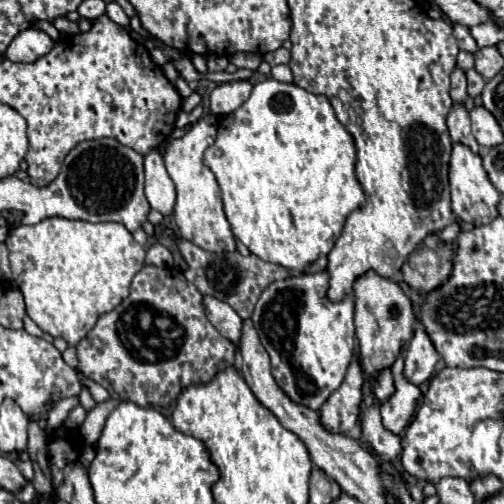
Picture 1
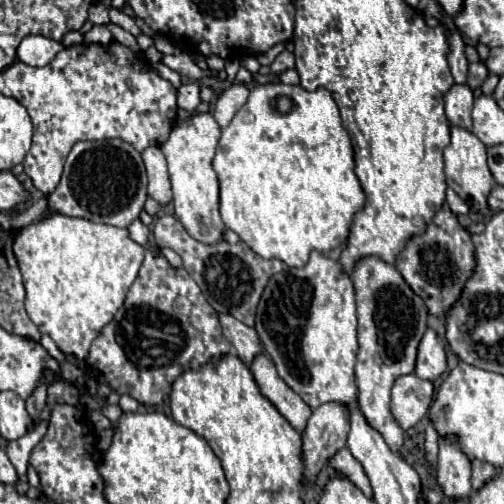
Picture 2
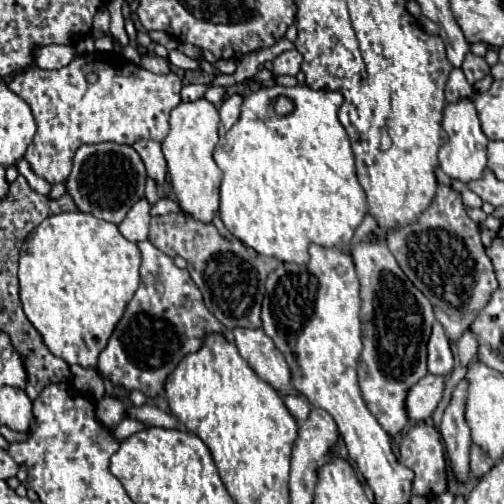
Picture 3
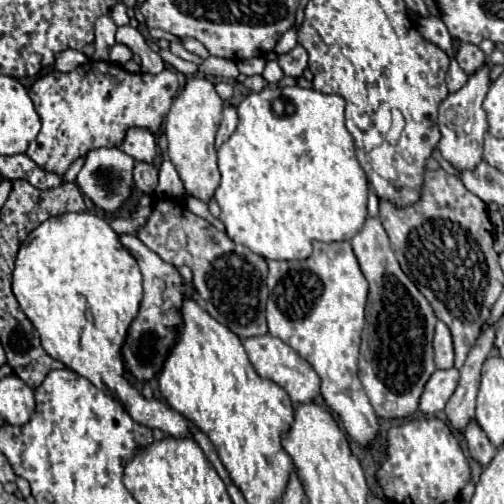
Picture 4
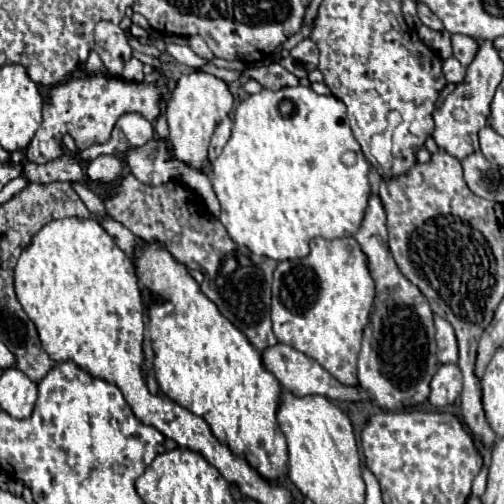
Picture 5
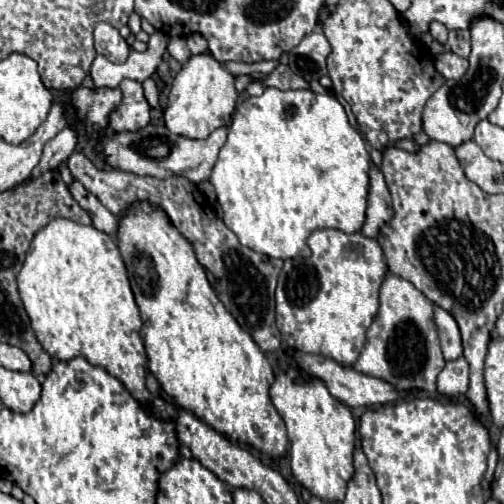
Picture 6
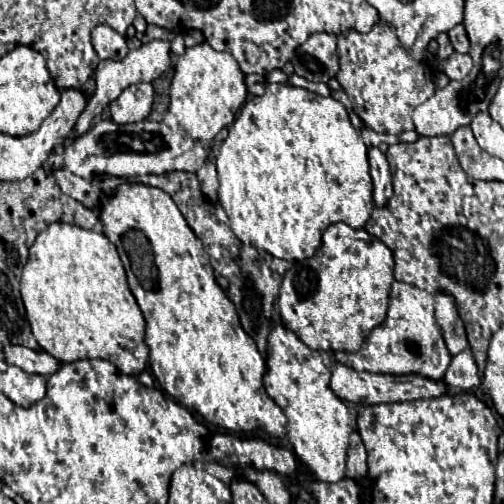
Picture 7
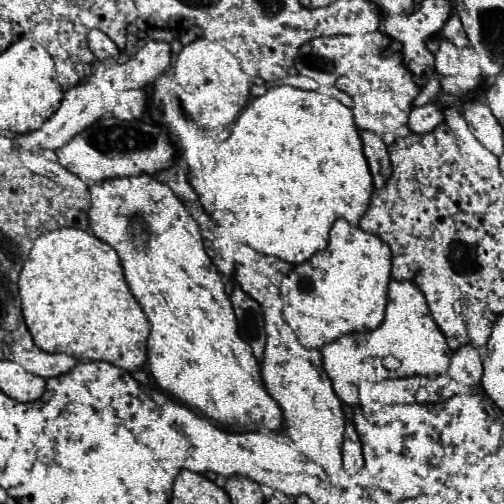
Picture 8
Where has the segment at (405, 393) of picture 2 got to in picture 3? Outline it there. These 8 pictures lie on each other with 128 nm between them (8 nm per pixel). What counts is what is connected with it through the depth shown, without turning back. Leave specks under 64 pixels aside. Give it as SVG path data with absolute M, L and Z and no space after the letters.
M424 376L424 380L418 380L410 390L404 400L408 420L410 422L422 422L432 416L436 410L444 390L444 378L442 376Z

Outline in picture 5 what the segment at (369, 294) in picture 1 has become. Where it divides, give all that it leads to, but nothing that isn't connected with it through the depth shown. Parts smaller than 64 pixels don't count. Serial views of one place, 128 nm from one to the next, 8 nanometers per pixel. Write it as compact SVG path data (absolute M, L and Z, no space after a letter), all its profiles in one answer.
M378 196L368 202L366 216L356 242L368 260L368 270L376 282L376 298L370 312L370 324L364 332L362 352L358 356L358 382L368 392L374 406L396 412L406 406L422 404L430 394L430 380L438 370L432 310L426 296L398 270L388 250L386 212Z

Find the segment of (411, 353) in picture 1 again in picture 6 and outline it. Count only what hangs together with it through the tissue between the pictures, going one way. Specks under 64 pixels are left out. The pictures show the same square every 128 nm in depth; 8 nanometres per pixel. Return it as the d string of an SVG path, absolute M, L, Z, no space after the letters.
M442 308L434 310L434 322L438 326L438 338L440 348L444 354L444 360L456 360L462 356L462 340L456 320Z

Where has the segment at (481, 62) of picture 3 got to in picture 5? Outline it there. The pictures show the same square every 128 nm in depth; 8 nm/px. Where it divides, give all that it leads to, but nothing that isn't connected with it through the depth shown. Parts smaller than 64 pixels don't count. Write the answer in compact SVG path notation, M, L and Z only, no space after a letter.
M454 34L454 36L452 36L452 48L454 48L454 58L456 58L460 64L468 66L468 64L474 60L474 56L476 56L476 48L480 48L480 42L476 42L476 40L470 38L470 36Z

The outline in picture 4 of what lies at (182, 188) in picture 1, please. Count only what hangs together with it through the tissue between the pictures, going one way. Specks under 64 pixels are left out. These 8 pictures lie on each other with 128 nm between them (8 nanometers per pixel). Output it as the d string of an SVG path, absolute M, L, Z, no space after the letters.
M192 78L186 82L182 92L174 98L174 104L164 122L164 134L168 140L168 156L174 164L184 190L208 204L220 184L220 172L216 166L214 136L222 120L222 98L216 94L214 84L206 78Z

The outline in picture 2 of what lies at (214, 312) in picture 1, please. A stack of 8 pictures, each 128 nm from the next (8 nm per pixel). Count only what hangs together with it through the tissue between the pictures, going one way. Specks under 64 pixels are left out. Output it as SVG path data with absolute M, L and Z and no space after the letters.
M218 314L220 318L220 324L222 324L222 332L226 336L226 340L234 346L236 354L246 362L250 364L254 360L254 356L262 354L262 342L256 334L254 328L246 326L244 322L236 320L234 316L228 316L228 314Z

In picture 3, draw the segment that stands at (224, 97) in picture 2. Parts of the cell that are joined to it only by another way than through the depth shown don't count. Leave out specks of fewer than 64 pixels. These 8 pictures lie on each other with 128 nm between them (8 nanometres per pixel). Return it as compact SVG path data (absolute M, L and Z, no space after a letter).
M242 94L228 96L220 106L220 136L224 136L240 118L240 106L242 106Z

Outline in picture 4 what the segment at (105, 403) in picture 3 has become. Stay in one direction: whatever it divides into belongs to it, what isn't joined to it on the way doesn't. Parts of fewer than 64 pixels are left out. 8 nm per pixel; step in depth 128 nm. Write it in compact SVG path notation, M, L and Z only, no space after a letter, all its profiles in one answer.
M68 212L42 222L20 246L12 290L54 360L64 362L120 402L138 424L160 428L174 438L190 436L190 422L184 416L158 400L146 400L126 380L120 348L140 308L142 274L108 220L92 212Z

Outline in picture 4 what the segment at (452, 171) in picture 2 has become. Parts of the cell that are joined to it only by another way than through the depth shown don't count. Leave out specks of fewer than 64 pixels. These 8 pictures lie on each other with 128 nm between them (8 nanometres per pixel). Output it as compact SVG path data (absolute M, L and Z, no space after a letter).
M484 66L474 76L468 78L464 88L450 94L440 106L438 126L442 132L442 140L438 144L438 150L440 150L442 158L448 160L458 172L472 170L472 168L476 168L476 164L482 162L482 144L484 144L484 134L488 130L486 112L482 110L482 100L490 88L488 74L490 74L490 68Z

